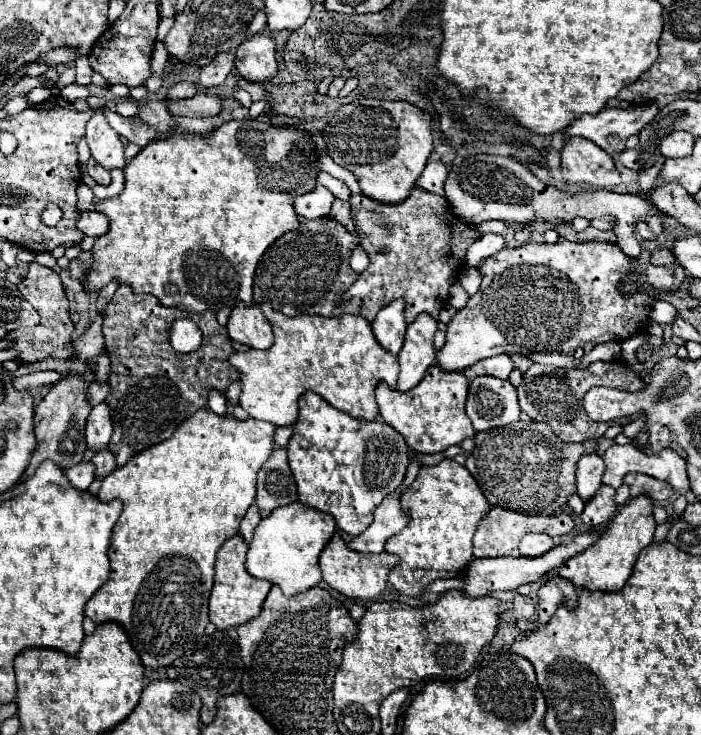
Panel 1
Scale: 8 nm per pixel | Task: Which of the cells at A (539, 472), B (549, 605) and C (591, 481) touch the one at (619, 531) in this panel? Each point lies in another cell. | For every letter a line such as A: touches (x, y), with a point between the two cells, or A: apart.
A: apart
B: touches (568, 579)
C: apart

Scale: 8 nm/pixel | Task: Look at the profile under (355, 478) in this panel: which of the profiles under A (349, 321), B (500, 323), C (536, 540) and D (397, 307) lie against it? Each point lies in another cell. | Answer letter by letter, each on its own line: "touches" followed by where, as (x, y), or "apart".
A: touches (331, 405)
B: apart
C: apart
D: apart

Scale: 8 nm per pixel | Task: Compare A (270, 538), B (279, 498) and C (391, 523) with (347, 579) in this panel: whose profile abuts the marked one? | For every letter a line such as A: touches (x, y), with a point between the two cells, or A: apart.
A: touches (321, 552)
B: apart
C: touches (357, 550)

